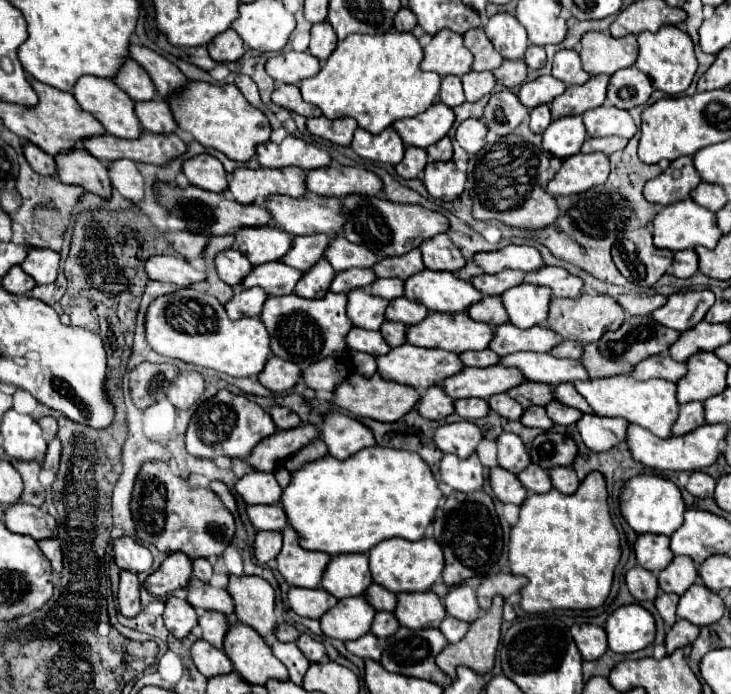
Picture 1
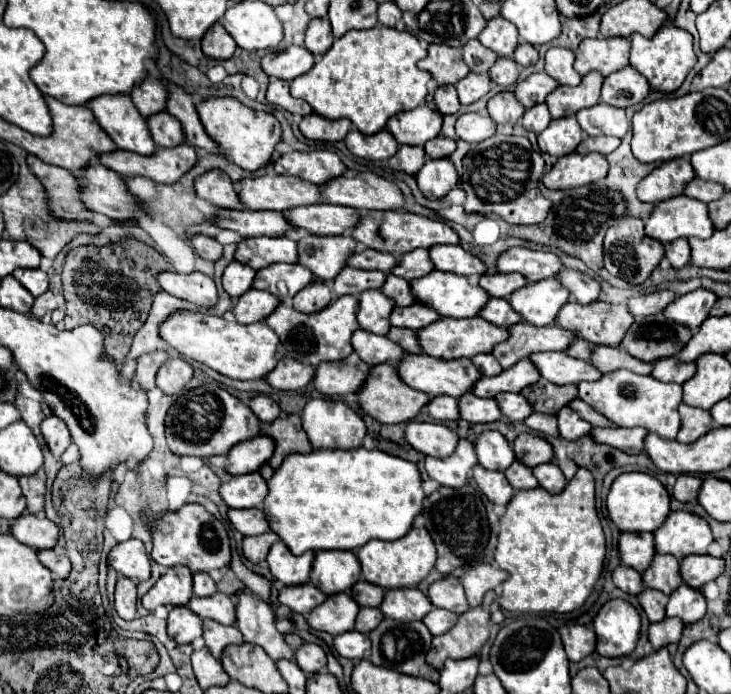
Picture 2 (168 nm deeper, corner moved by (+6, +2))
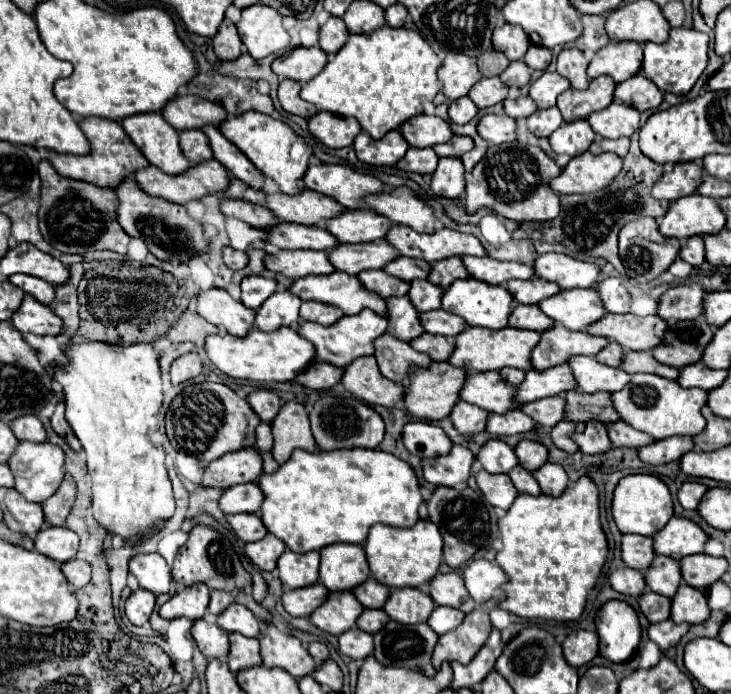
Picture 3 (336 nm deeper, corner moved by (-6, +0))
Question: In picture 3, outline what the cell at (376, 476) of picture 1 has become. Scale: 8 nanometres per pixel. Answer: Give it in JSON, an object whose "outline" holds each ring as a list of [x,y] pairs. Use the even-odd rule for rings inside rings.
{"outline":[[[364,448],[312,454],[294,450],[278,472],[262,474],[256,484],[266,496],[260,510],[264,526],[298,554],[338,542],[364,544],[374,524],[410,528],[420,520],[418,508],[424,502],[410,464],[388,452]]]}

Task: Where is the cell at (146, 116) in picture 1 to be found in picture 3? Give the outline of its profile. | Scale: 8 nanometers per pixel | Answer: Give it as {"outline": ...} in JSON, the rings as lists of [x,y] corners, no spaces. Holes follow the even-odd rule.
{"outline":[[[188,130],[188,132],[180,132],[180,148],[184,152],[184,156],[192,162],[204,162],[212,158],[212,150],[208,144],[208,138],[204,136],[202,130]]]}

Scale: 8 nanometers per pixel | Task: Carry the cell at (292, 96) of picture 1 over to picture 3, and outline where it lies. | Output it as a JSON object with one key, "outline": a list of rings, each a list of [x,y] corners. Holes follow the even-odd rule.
{"outline":[[[282,80],[278,88],[278,100],[286,112],[298,114],[302,118],[312,118],[318,110],[314,104],[300,98],[300,84],[296,80]]]}

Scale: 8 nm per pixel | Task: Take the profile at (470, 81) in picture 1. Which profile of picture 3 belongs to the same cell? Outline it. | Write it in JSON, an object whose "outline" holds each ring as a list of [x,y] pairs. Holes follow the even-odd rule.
{"outline":[[[498,76],[496,78],[482,78],[476,86],[472,86],[468,96],[478,108],[488,108],[488,106],[502,102],[508,96],[508,86]]]}

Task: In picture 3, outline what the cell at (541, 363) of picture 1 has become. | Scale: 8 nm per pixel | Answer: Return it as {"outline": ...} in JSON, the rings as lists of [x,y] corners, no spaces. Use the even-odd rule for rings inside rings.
{"outline":[[[572,356],[566,364],[572,366],[578,390],[588,394],[616,392],[630,382],[630,374],[626,374],[622,368],[604,366],[592,356]]]}

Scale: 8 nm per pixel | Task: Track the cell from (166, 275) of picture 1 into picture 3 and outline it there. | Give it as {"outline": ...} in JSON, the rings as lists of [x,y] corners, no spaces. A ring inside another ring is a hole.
{"outline":[[[210,288],[196,296],[196,312],[234,336],[246,336],[254,326],[254,310],[234,300],[224,288]]]}

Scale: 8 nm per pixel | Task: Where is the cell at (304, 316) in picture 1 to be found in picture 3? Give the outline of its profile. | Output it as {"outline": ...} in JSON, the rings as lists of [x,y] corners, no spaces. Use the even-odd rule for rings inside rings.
{"outline":[[[364,308],[360,314],[342,316],[340,322],[330,324],[330,326],[322,326],[322,324],[316,324],[316,322],[302,322],[302,326],[298,328],[298,334],[314,344],[318,360],[328,362],[328,364],[338,366],[338,368],[344,368],[352,360],[360,358],[360,356],[374,354],[372,342],[374,342],[374,338],[382,336],[386,332],[386,328],[388,328],[388,320],[386,318],[382,318],[376,312]]]}

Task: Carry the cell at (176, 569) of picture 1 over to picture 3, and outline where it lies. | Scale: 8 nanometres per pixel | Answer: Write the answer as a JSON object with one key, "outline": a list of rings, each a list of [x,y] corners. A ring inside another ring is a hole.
{"outline":[[[192,584],[192,588],[184,588],[176,592],[166,604],[160,606],[160,616],[162,618],[188,618],[188,620],[198,620],[204,616],[204,610],[208,606],[210,590],[204,588],[204,584]]]}

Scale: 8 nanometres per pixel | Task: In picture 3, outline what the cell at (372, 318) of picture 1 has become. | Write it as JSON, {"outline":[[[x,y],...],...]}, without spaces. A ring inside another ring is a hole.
{"outline":[[[406,296],[386,298],[386,318],[388,318],[388,332],[400,340],[410,342],[412,338],[424,332],[420,328],[418,310],[412,306],[412,302]]]}

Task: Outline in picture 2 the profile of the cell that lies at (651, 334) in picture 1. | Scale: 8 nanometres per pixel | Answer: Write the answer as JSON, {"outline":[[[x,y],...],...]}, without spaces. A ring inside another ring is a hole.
{"outline":[[[654,314],[632,324],[624,342],[618,346],[644,362],[676,356],[692,338],[688,326],[668,320],[664,314]]]}

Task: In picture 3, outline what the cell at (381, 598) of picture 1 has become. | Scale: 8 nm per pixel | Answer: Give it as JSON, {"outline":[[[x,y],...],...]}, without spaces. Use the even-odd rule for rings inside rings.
{"outline":[[[368,578],[364,584],[356,586],[352,592],[364,608],[382,608],[390,596],[390,588],[372,578]]]}

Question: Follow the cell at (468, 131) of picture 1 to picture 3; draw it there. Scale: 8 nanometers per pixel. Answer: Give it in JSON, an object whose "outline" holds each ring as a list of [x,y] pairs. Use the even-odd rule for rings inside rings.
{"outline":[[[486,114],[478,122],[478,134],[490,144],[504,144],[516,138],[516,120],[502,114]]]}

